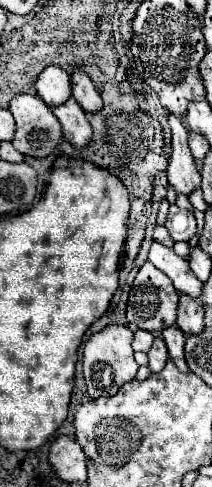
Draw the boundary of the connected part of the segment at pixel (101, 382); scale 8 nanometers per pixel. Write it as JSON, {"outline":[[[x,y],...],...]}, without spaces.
{"outline":[[[111,324],[87,340],[83,348],[83,374],[85,374],[85,382],[89,388],[87,392],[93,400],[115,396],[127,380],[135,378],[139,366],[133,358],[131,342],[133,342],[133,332],[121,324]]]}

